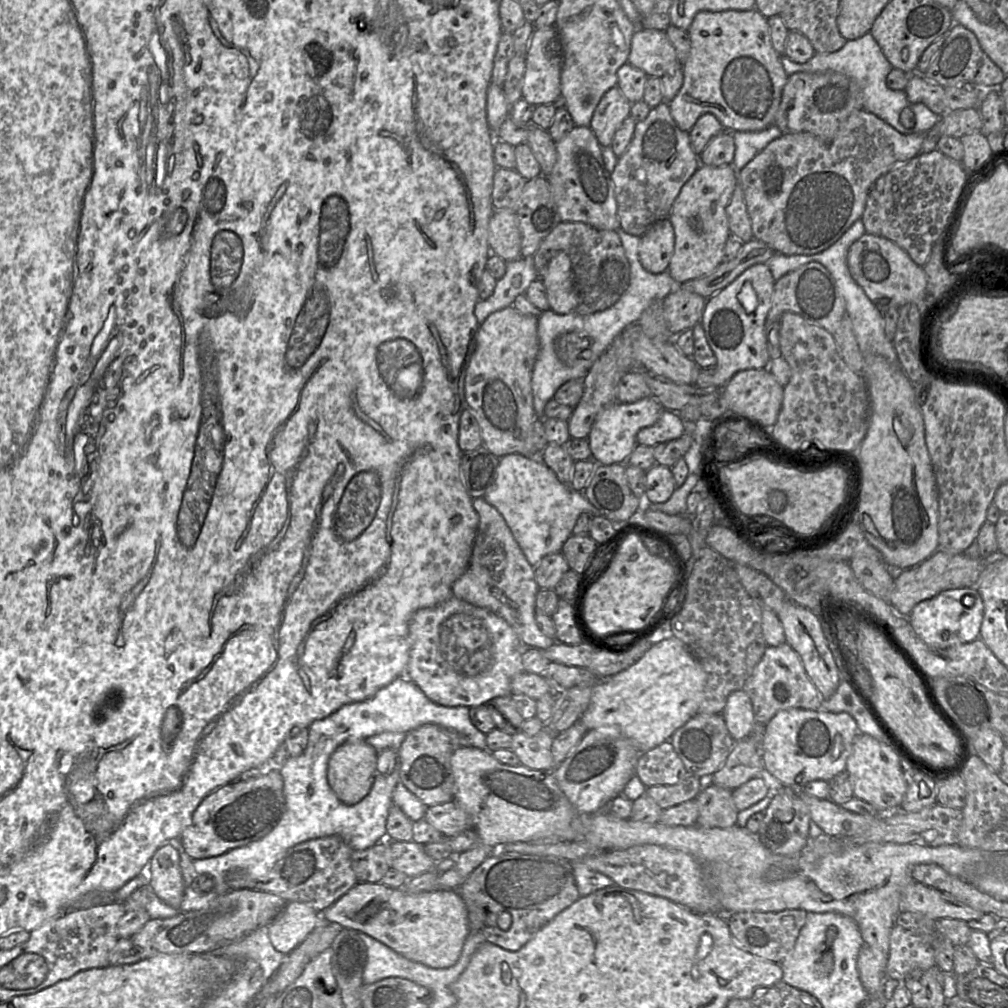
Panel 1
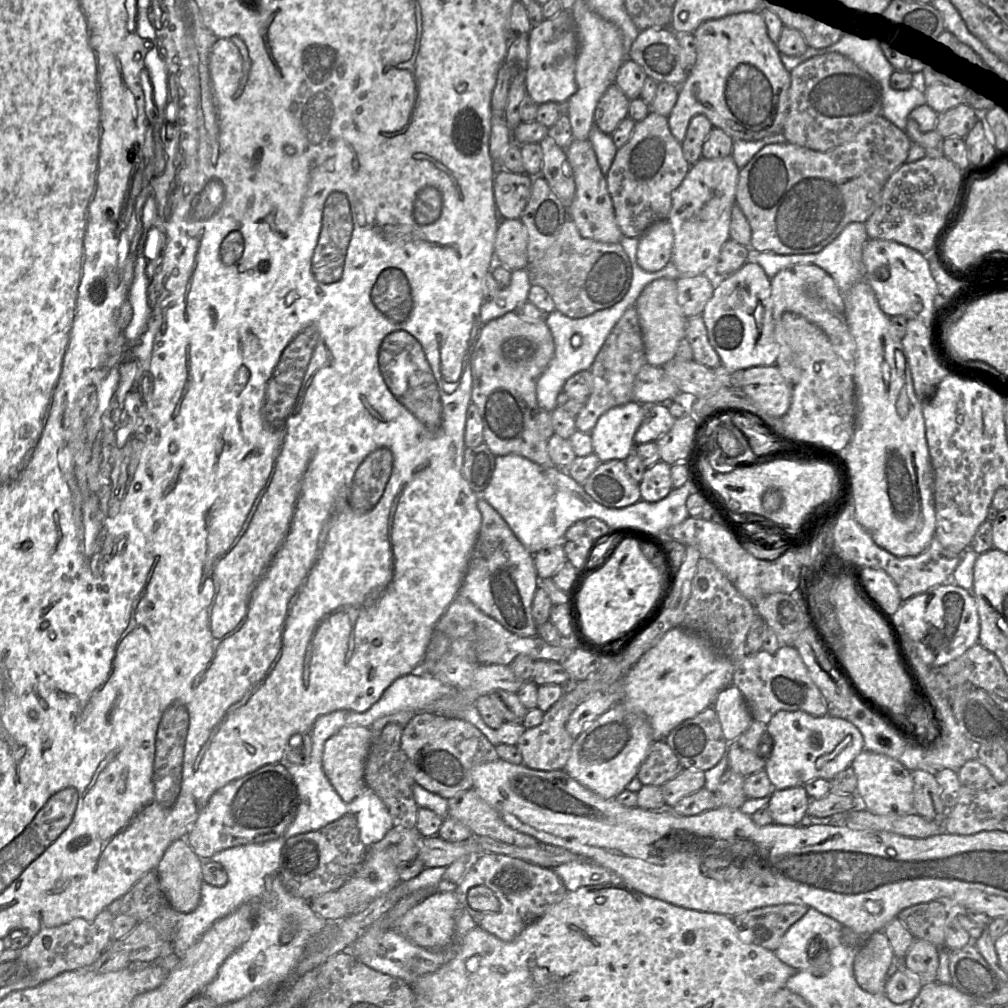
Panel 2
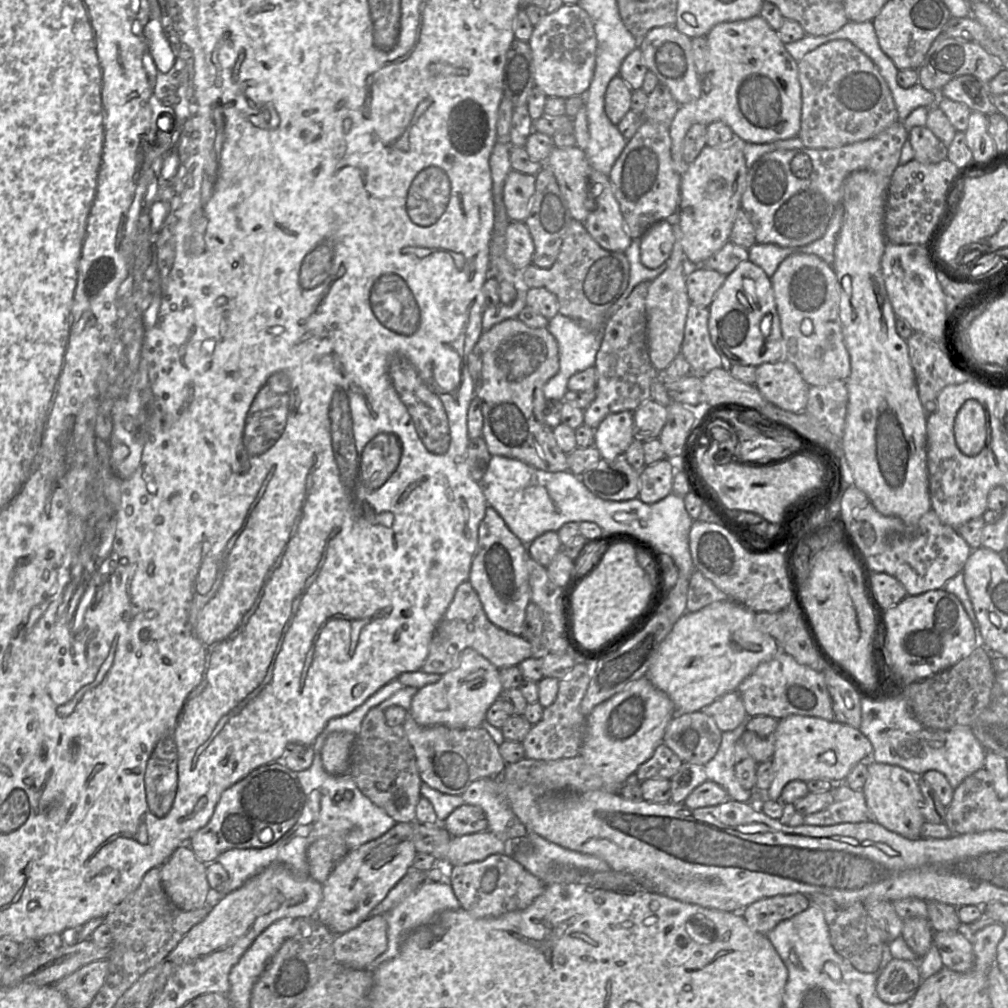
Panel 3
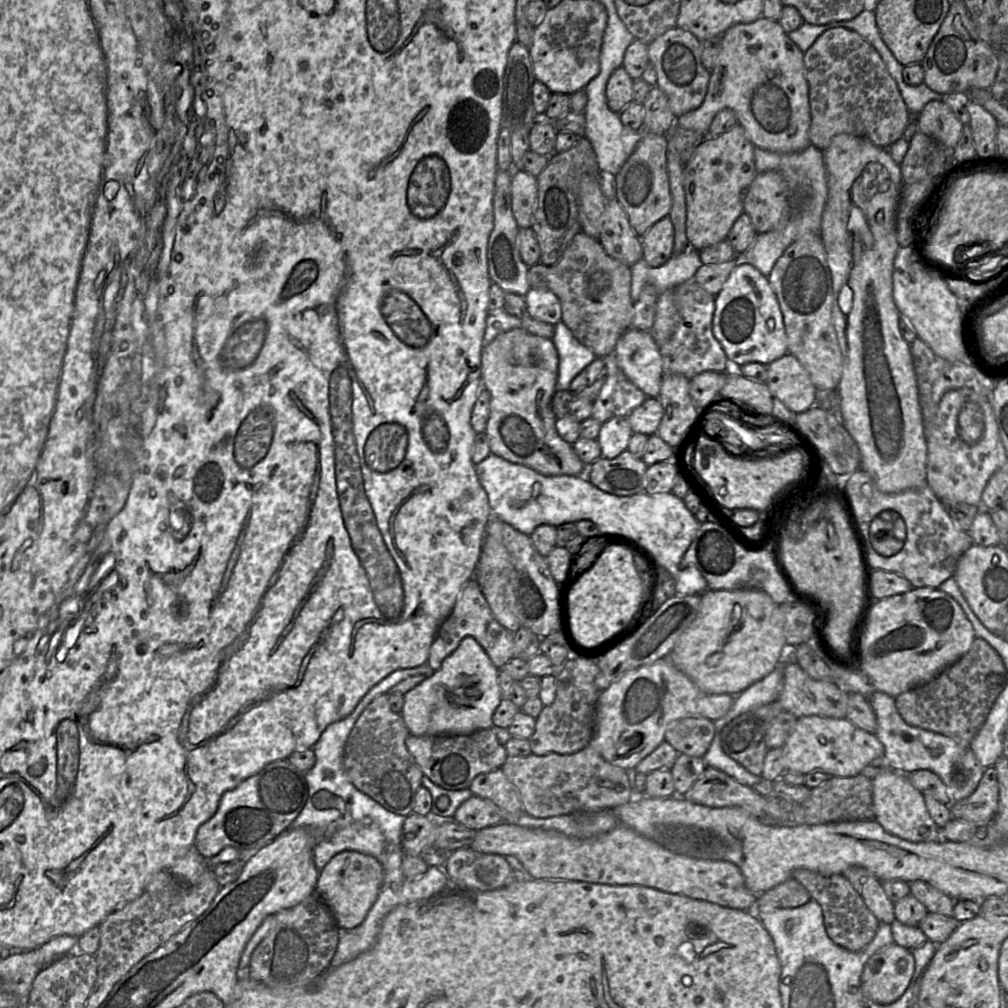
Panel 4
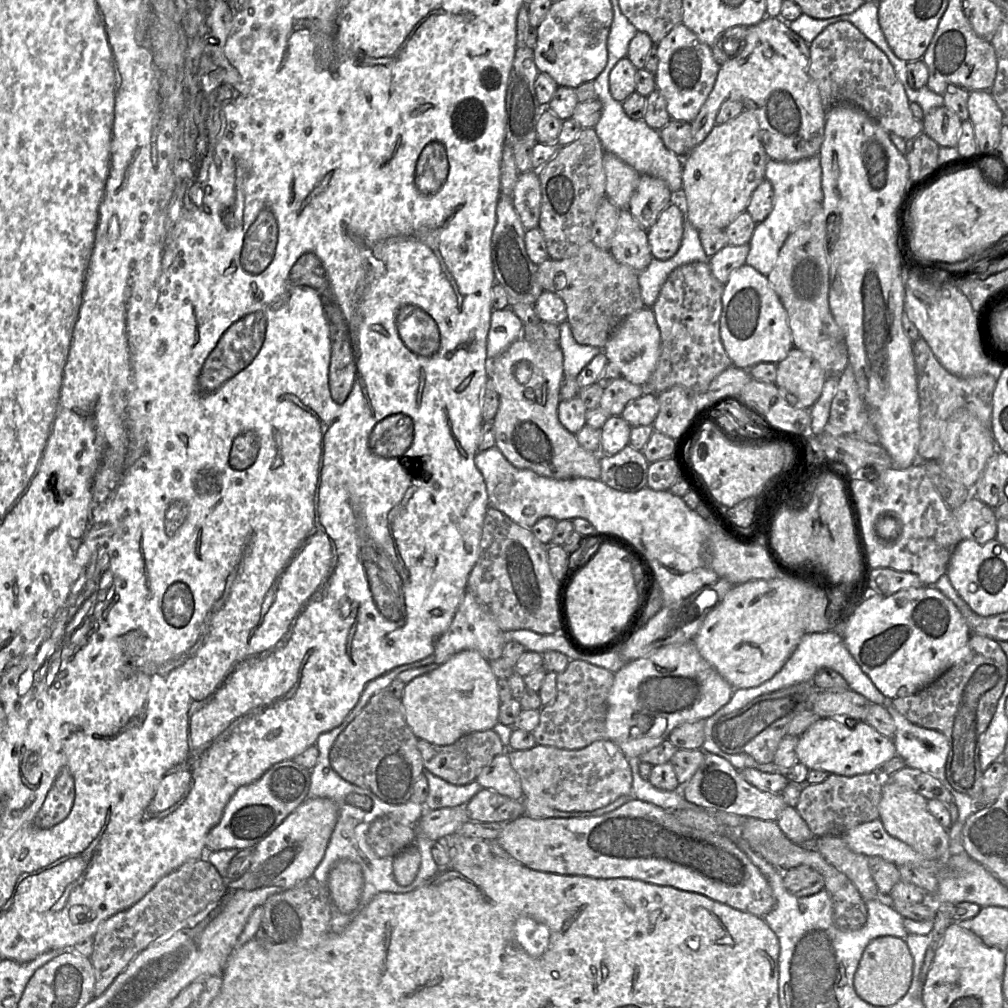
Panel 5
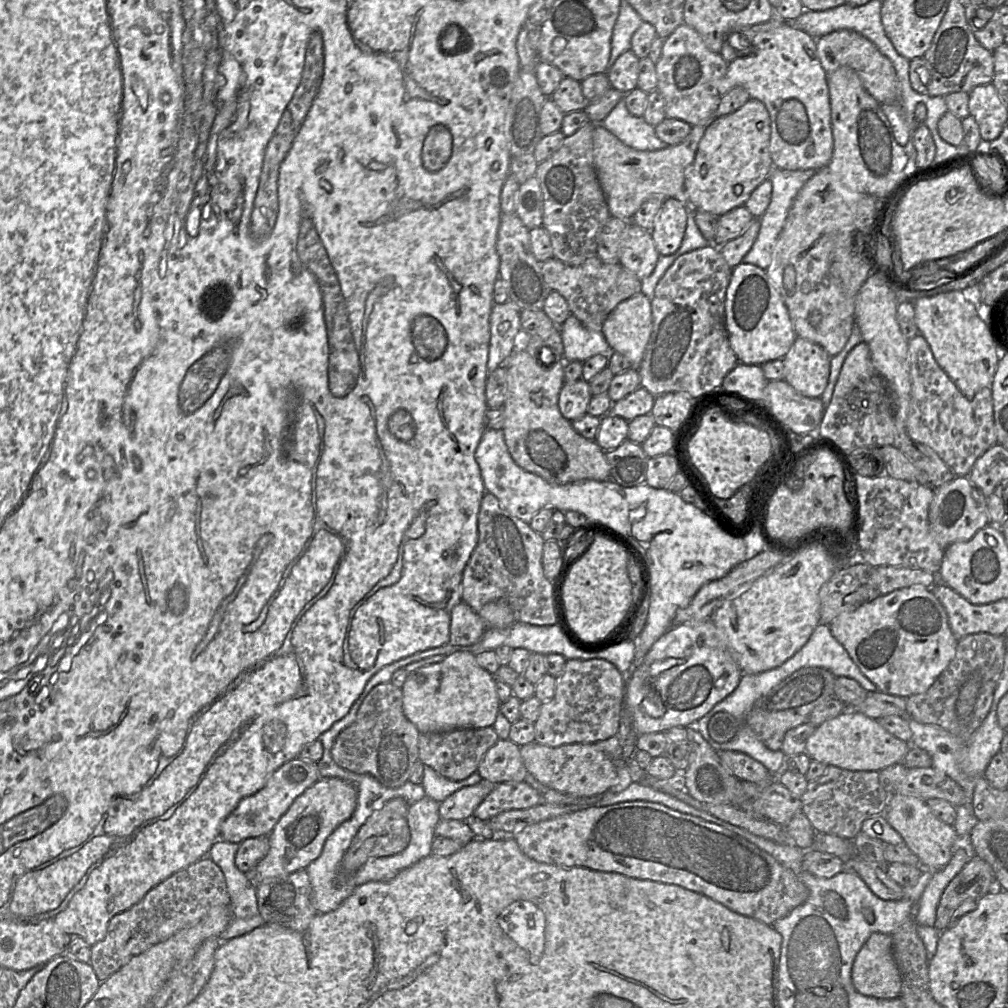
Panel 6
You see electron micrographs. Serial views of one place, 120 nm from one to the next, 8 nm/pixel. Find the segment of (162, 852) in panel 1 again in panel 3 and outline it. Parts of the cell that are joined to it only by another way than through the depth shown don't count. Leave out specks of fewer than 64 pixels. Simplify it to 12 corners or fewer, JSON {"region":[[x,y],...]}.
{"region":[[179,846],[160,867],[178,908],[207,905],[207,865]]}

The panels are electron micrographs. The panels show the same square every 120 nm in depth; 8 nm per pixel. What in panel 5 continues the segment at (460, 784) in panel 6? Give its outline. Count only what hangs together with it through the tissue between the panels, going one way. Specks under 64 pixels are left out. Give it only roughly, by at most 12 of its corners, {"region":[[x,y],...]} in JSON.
{"region":[[426,769],[425,809],[466,805],[482,789],[476,780],[454,785]]}

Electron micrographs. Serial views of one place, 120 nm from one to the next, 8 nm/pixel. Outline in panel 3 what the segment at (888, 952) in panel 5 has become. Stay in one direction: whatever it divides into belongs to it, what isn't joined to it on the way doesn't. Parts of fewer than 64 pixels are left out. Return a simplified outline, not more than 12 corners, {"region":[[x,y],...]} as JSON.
{"region":[[892,958],[878,976],[884,1002],[912,999],[917,962]]}

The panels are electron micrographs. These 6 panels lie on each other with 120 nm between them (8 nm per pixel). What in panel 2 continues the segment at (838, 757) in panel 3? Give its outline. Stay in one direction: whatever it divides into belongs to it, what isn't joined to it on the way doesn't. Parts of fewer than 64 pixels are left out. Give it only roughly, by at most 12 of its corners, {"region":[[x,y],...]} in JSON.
{"region":[[779,711],[774,790],[831,780],[865,749],[846,718]]}

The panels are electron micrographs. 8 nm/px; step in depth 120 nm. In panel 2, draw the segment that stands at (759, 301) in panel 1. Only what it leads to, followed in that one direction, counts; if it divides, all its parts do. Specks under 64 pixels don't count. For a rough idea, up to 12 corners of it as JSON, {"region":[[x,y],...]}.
{"region":[[715,279],[701,315],[721,364],[775,365],[771,279]]}

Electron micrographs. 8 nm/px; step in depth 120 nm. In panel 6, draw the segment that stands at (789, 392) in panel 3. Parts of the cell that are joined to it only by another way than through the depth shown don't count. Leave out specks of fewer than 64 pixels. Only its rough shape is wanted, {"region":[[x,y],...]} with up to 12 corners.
{"region":[[797,337],[783,358],[784,380],[820,398],[831,356]]}

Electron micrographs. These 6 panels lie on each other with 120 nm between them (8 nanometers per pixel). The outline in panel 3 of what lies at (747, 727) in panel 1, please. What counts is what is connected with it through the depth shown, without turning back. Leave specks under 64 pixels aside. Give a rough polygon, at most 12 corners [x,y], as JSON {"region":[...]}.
{"region":[[737,690],[700,711],[721,732],[735,730],[747,717]]}

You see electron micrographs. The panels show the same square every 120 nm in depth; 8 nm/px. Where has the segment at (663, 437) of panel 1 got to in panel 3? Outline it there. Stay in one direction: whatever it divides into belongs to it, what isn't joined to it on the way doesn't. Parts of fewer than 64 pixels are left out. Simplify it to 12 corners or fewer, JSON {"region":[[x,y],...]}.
{"region":[[650,398],[633,412],[633,438],[658,438],[667,408]]}

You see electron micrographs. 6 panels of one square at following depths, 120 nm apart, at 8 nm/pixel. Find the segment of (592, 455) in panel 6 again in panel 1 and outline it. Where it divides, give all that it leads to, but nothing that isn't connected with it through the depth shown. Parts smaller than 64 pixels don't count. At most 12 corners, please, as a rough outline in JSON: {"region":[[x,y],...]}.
{"region":[[536,316],[479,325],[466,408],[498,458],[539,456]]}

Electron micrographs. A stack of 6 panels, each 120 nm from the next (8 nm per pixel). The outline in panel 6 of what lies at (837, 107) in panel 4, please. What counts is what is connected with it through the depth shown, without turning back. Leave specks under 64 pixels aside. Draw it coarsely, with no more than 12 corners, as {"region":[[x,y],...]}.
{"region":[[841,29],[816,38],[826,73],[847,66],[880,104],[900,102],[891,61]]}

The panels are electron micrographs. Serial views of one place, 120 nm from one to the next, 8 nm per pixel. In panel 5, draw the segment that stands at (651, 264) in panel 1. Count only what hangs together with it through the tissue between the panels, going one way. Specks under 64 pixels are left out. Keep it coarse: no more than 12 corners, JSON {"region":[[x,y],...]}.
{"region":[[671,202],[647,230],[655,259],[676,254],[685,215]]}

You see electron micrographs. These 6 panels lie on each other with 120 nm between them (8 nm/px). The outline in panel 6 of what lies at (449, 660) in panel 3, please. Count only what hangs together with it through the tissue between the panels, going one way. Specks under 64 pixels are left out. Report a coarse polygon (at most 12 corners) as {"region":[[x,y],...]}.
{"region":[[465,602],[451,611],[447,644],[472,646],[487,629]]}

